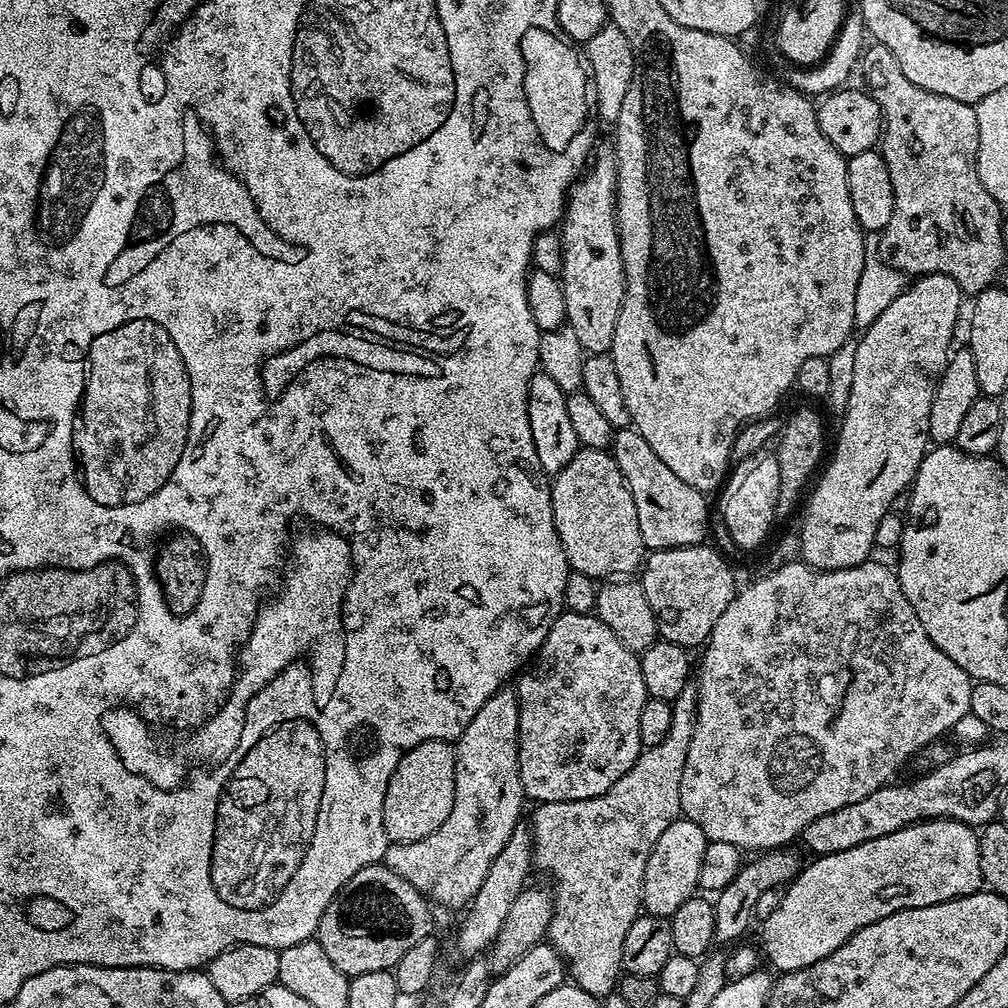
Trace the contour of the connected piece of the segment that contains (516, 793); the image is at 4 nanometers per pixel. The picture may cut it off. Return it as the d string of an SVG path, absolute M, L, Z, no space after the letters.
M501 690L495 692L490 698L486 698L486 702L482 702L482 706L478 710L478 714L474 714L474 718L470 718L470 722L466 726L466 730L455 741L456 754L456 777L454 778L454 802L453 809L450 810L449 817L432 834L422 838L420 841L410 841L409 844L389 843L384 849L384 859L382 861L385 868L389 868L394 874L398 874L398 878L402 878L406 882L410 882L410 886L414 886L427 898L433 905L441 904L444 908L460 908L471 904L472 900L478 894L478 890L482 886L482 882L486 878L486 874L490 870L490 862L494 862L494 858L498 858L498 854L502 850L502 846L506 846L506 842L510 838L510 834L521 823L520 811L526 805L526 797L524 787L520 781L520 763L518 762L518 722L520 721L520 703L516 700L515 691Z

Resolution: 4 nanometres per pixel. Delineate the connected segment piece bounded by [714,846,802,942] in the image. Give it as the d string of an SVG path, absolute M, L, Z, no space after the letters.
M791 847L769 848L761 851L757 860L752 860L741 867L740 873L726 886L726 890L715 893L714 896L714 930L716 940L732 940L736 942L748 928L748 923L753 923L756 903L762 894L783 889L792 883L802 871L802 863L798 857L792 853Z

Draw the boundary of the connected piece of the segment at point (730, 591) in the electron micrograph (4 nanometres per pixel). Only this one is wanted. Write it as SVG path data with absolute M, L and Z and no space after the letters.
M708 542L681 548L658 548L647 553L638 582L646 590L650 610L654 610L659 639L689 650L699 649L707 641L718 618L722 618L738 591L731 566L723 553Z

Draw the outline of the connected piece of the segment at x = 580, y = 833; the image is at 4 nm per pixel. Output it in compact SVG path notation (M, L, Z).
M695 687L684 688L671 705L674 722L670 722L670 734L666 734L658 746L644 748L631 770L622 774L606 794L589 800L541 803L530 823L533 865L544 872L552 872L552 880L556 883L556 900L554 896L550 904L547 939L566 961L571 983L597 998L607 997L617 987L622 972L622 941L626 938L626 930L630 930L642 912L640 892L644 889L646 862L666 826L673 824L681 815L682 770L686 766L686 754L690 750L696 721Z

